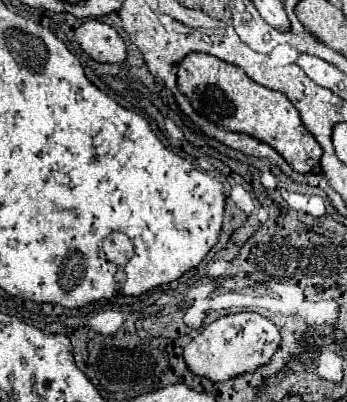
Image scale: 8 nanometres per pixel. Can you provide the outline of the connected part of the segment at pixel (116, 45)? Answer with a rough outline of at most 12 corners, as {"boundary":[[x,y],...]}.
{"boundary":[[105,22],[75,30],[79,46],[95,60],[125,62],[125,42]]}

